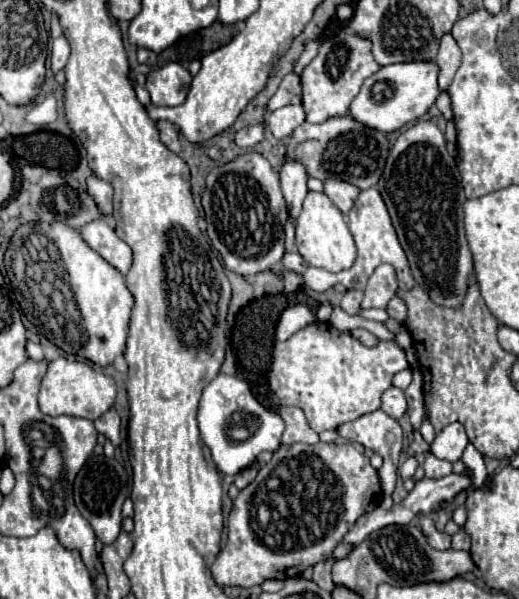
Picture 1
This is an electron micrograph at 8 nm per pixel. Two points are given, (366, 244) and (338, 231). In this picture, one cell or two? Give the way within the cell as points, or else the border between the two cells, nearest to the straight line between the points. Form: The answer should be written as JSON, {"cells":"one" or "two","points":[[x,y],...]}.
{"cells":"two","points":[[308,266],[318,267],[331,273],[340,273],[353,265],[357,256],[357,250],[353,235],[349,231],[346,216]]}

